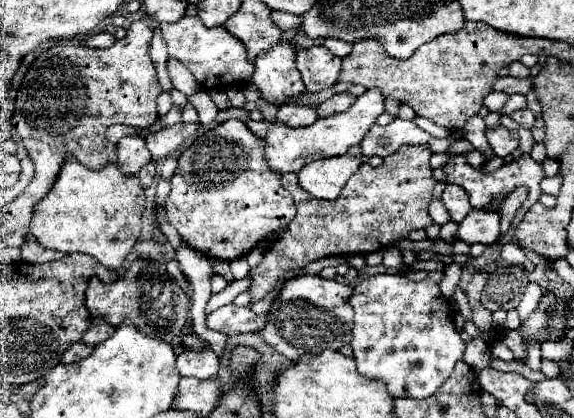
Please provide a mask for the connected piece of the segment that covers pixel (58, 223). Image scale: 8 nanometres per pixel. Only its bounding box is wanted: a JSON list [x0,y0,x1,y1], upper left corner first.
[29,155,147,271]

